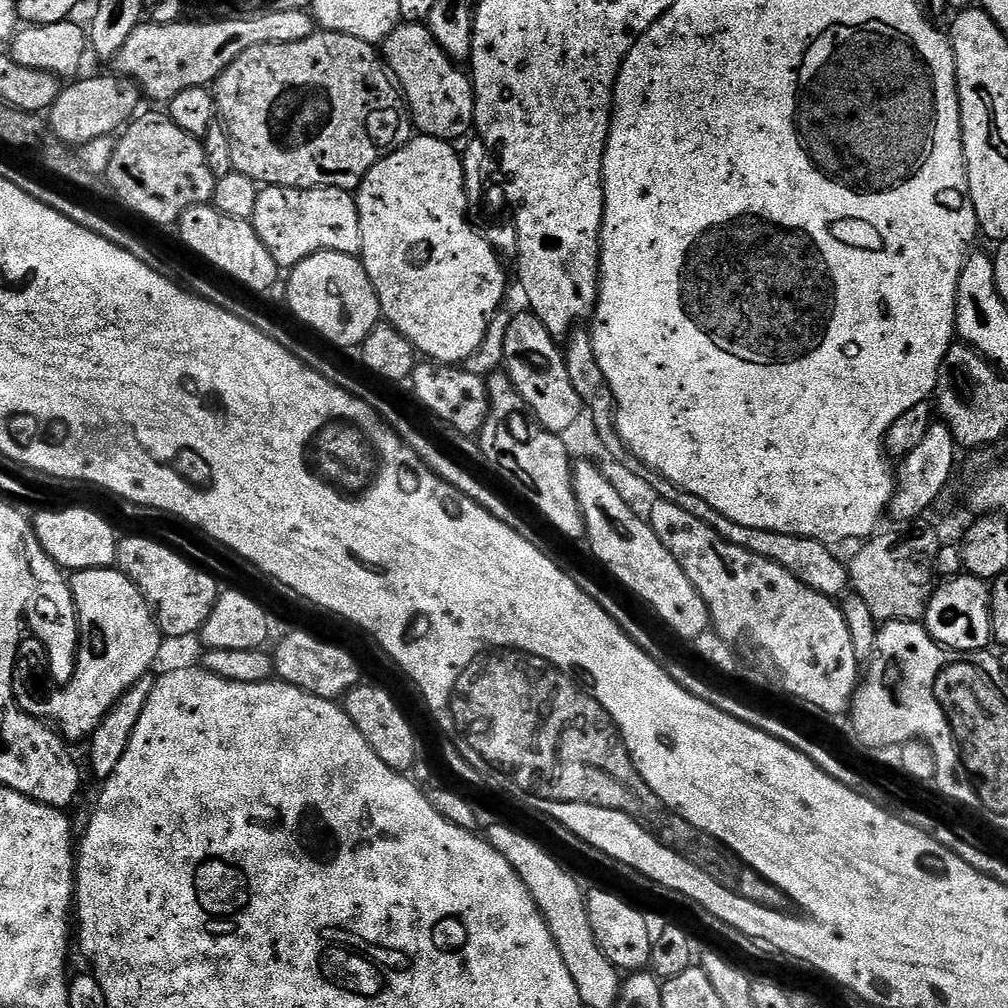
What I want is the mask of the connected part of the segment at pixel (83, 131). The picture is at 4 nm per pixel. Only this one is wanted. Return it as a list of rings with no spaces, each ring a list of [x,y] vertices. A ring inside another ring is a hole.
[[[119,75],[92,76],[89,80],[76,78],[61,87],[58,98],[46,113],[46,123],[52,133],[69,146],[79,146],[119,133],[137,115],[142,93],[131,80]]]

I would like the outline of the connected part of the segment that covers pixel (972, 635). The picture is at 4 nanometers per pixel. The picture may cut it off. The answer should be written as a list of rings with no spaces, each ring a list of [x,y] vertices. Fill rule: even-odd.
[[[961,574],[945,579],[933,591],[922,621],[933,640],[952,652],[983,652],[993,643],[992,594],[989,585],[976,576]]]

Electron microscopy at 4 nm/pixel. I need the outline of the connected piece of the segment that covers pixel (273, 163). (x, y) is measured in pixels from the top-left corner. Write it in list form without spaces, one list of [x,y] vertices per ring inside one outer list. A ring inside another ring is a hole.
[[[313,31],[310,38],[302,38],[293,44],[263,44],[250,46],[246,54],[238,54],[230,66],[214,82],[216,110],[222,121],[226,134],[230,138],[230,158],[232,167],[237,172],[246,174],[246,178],[255,180],[257,185],[274,188],[341,188],[347,192],[359,188],[364,175],[382,158],[397,152],[404,144],[413,139],[414,125],[405,104],[403,95],[393,77],[390,75],[381,53],[373,45],[350,34]]]

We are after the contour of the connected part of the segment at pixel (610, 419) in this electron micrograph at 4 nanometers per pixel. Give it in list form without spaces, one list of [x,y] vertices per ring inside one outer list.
[[[582,326],[572,329],[566,337],[562,351],[566,362],[566,374],[570,374],[570,386],[578,390],[578,398],[581,405],[586,409],[586,416],[592,419],[592,424],[596,427],[596,436],[600,439],[600,444],[629,472],[632,476],[637,476],[646,487],[653,493],[653,497],[674,502],[674,506],[679,506],[681,510],[686,510],[686,514],[694,514],[698,522],[706,522],[714,534],[726,538],[734,546],[742,546],[742,550],[750,550],[750,554],[758,554],[758,558],[766,558],[794,574],[810,590],[814,590],[823,596],[840,598],[849,591],[850,581],[848,578],[848,564],[839,560],[837,553],[823,540],[811,540],[805,536],[795,536],[794,534],[778,534],[774,530],[757,530],[755,526],[742,526],[738,522],[730,522],[726,514],[718,514],[710,502],[703,498],[698,498],[698,494],[690,494],[690,490],[682,490],[674,486],[662,474],[658,474],[650,466],[646,466],[638,459],[631,450],[622,442],[622,438],[616,429],[616,399],[610,390],[610,382],[606,382],[606,374],[602,374],[602,366],[598,366],[598,358],[594,358],[594,346],[592,344],[591,333]]]

